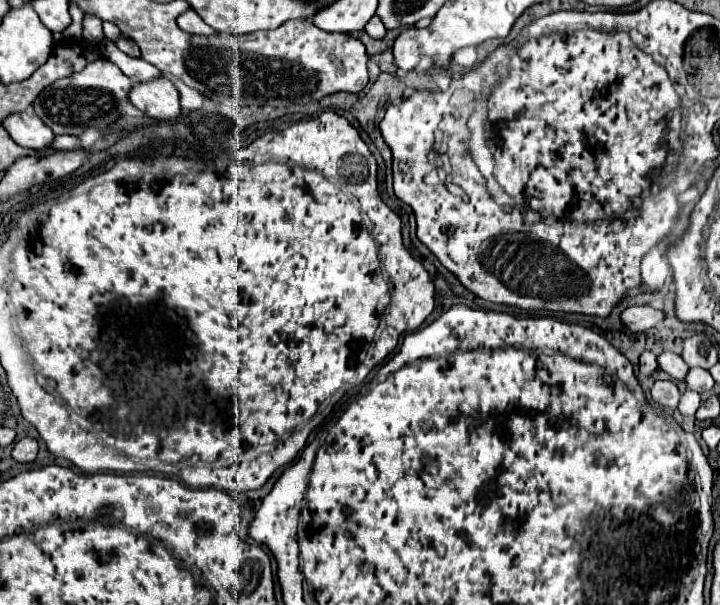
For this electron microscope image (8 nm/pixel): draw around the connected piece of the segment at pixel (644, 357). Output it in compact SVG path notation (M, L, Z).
M643 352L639 358L639 374L651 376L657 370L657 358L653 352Z

